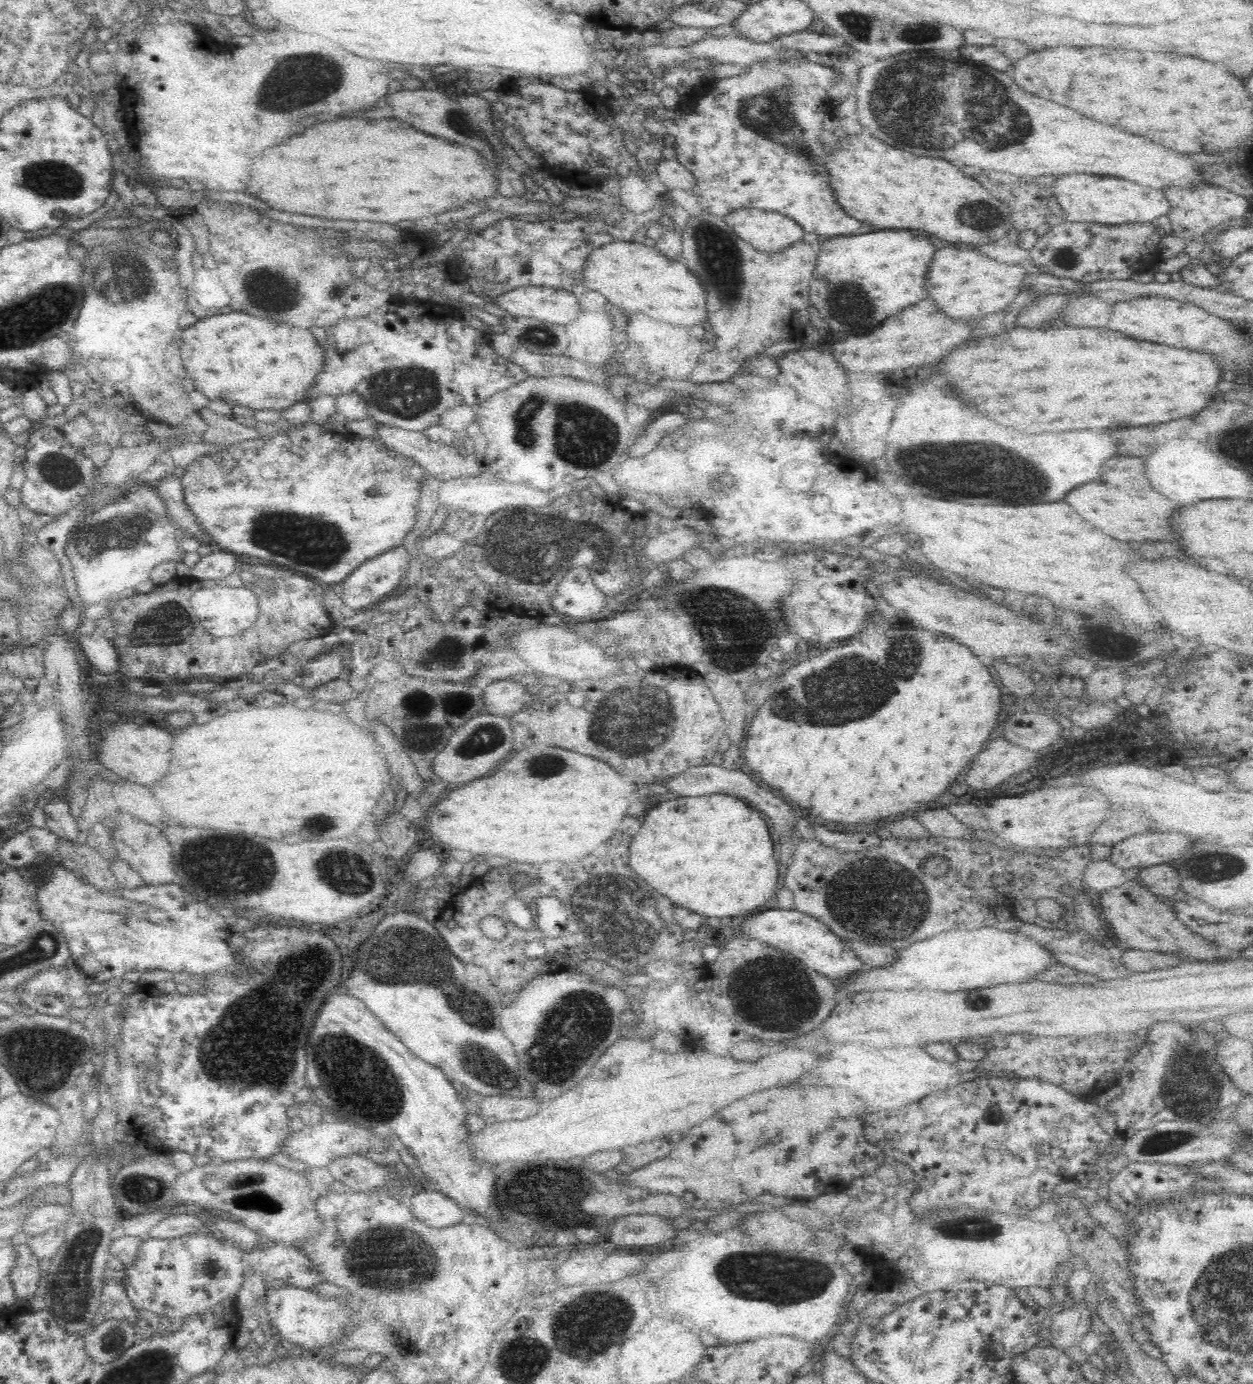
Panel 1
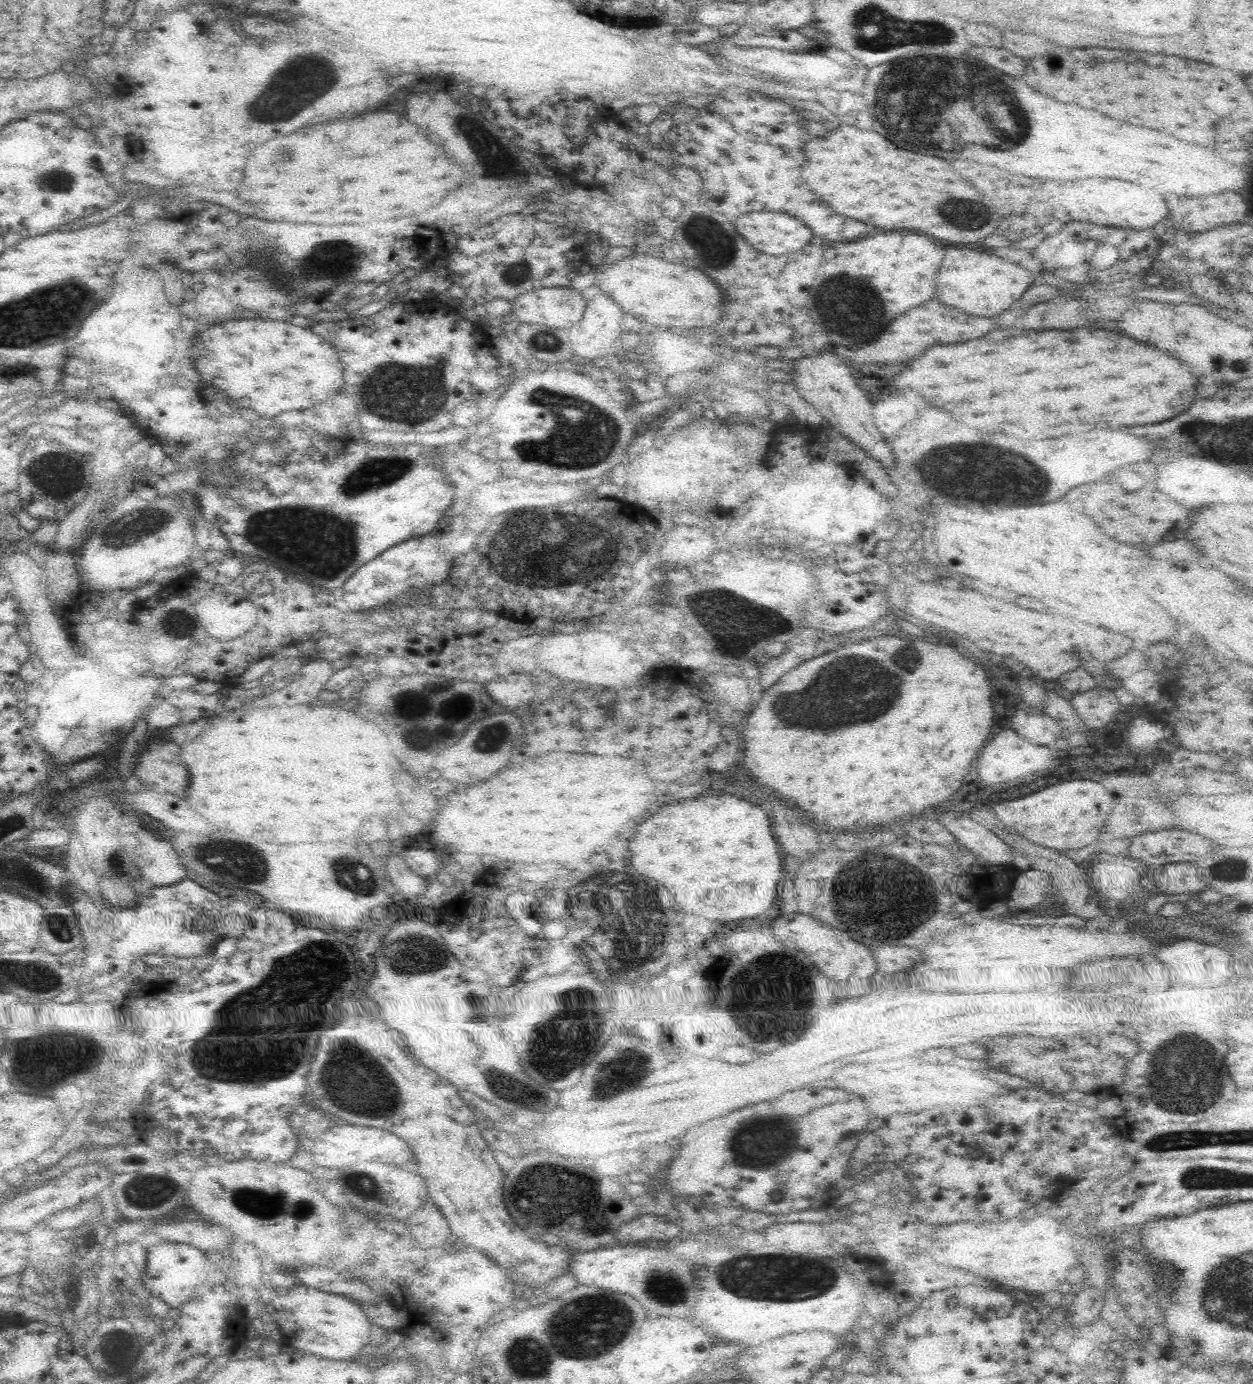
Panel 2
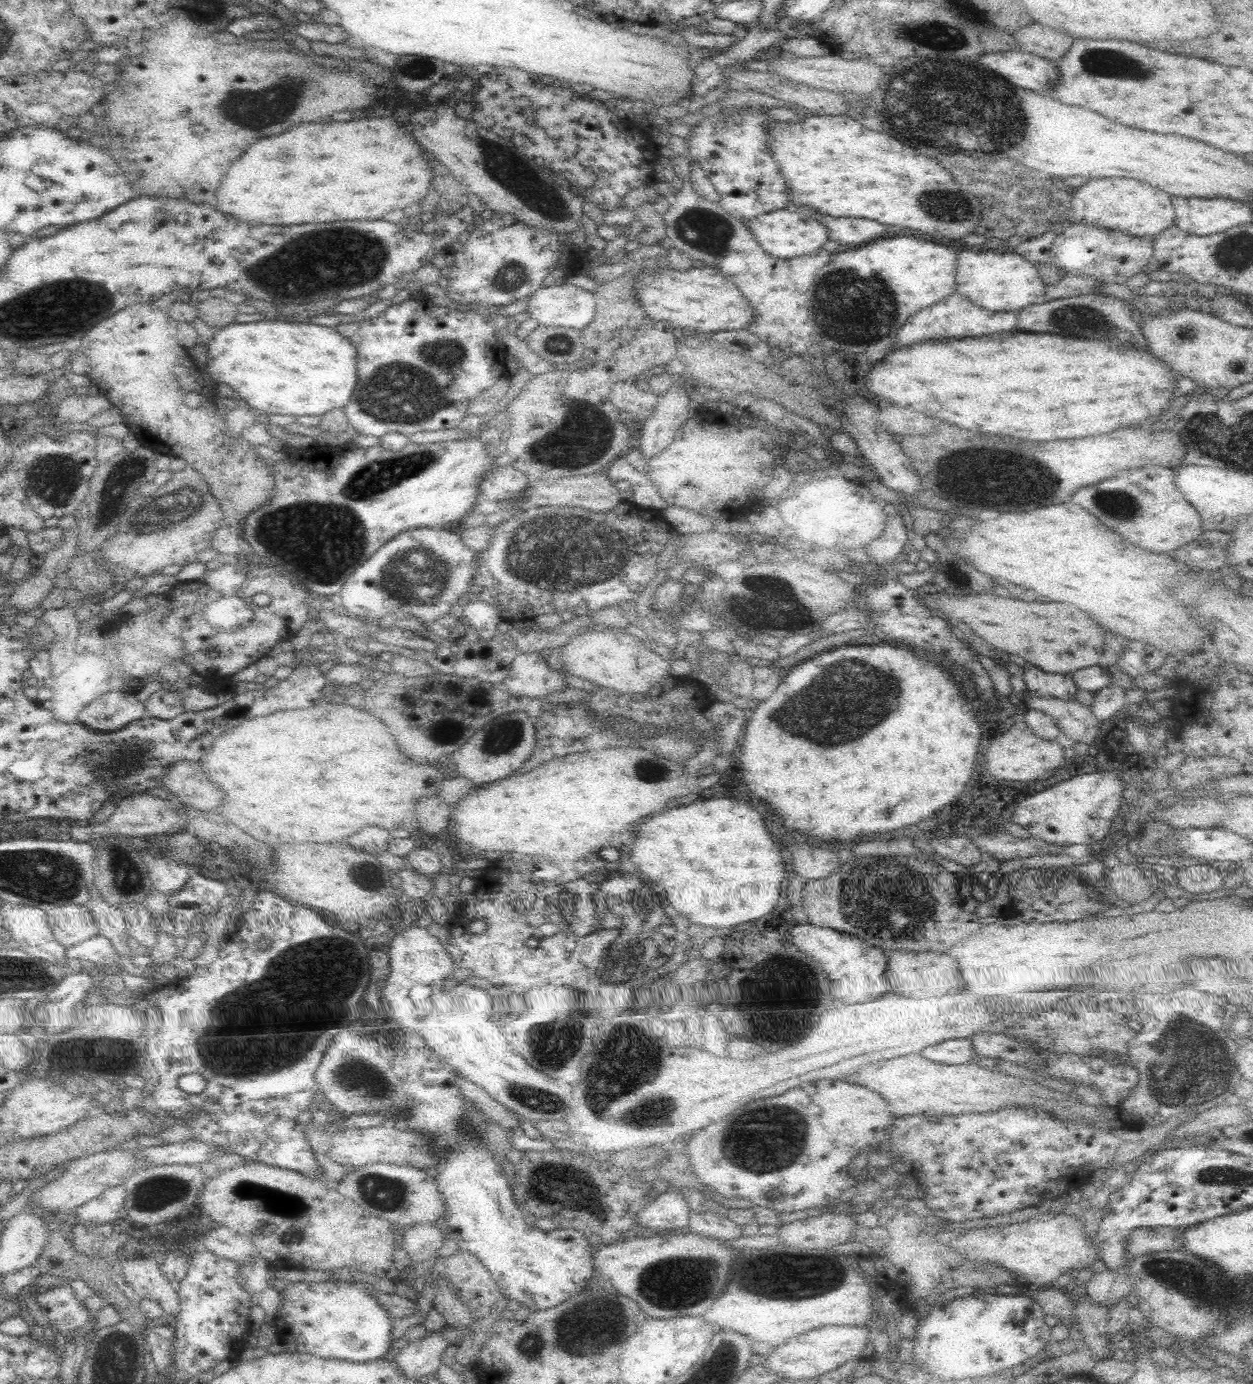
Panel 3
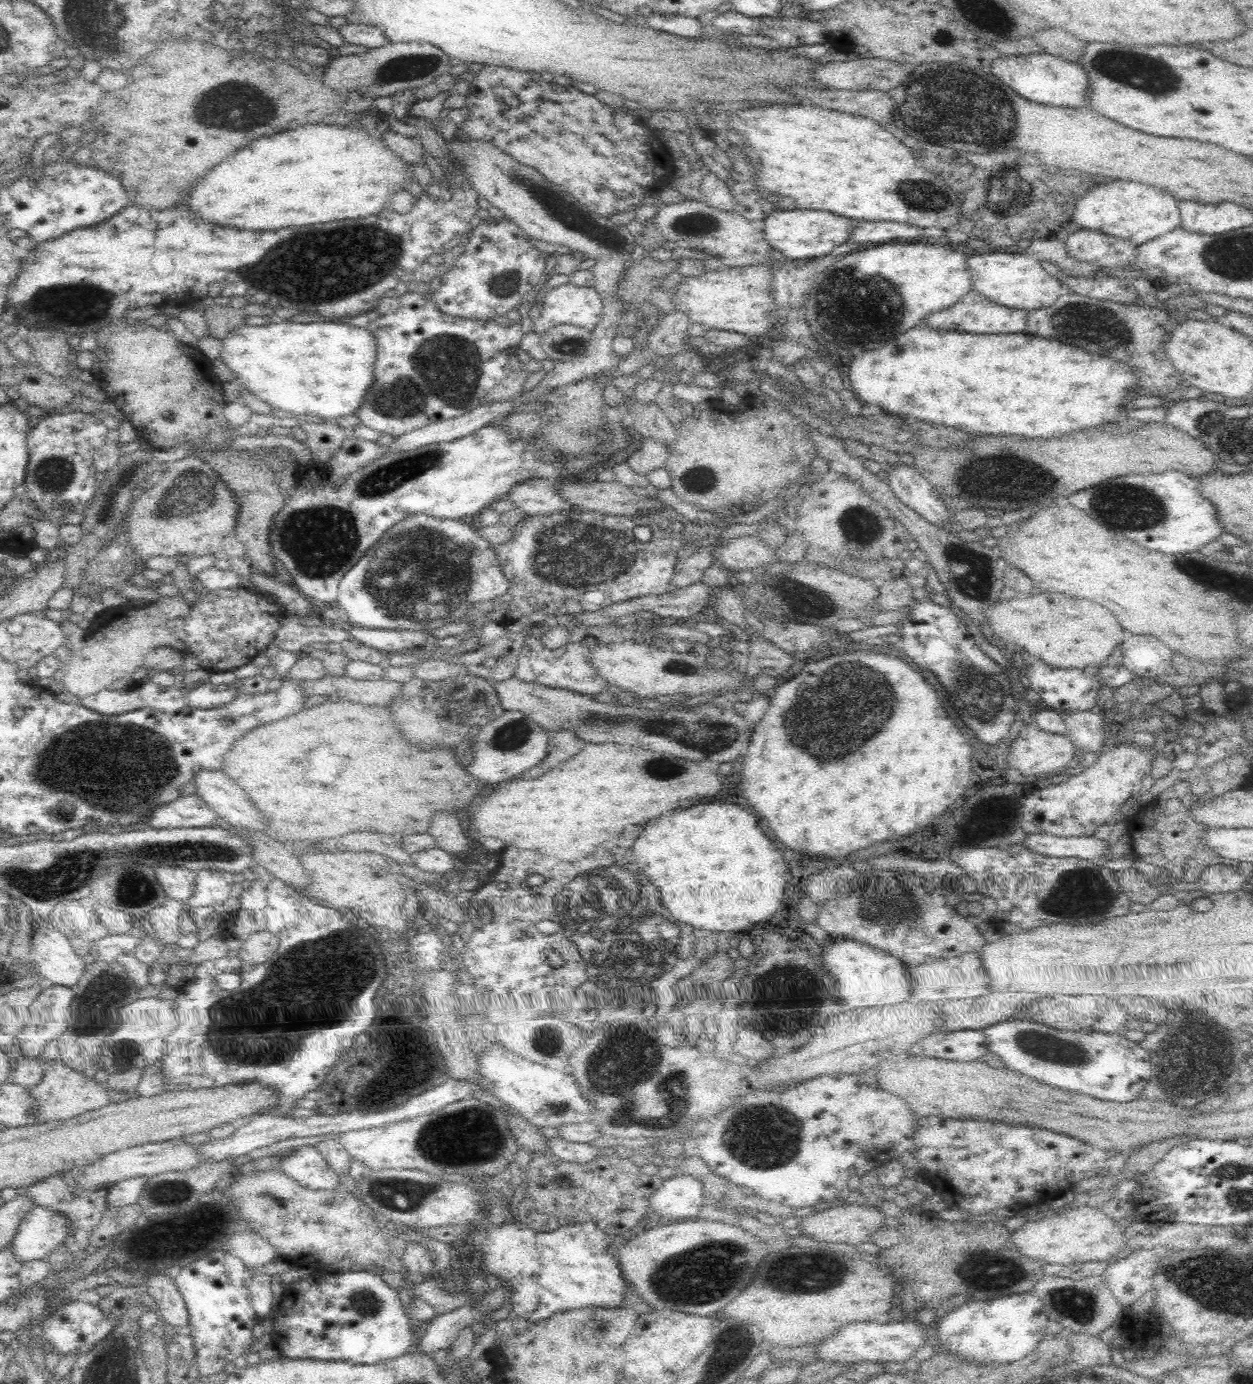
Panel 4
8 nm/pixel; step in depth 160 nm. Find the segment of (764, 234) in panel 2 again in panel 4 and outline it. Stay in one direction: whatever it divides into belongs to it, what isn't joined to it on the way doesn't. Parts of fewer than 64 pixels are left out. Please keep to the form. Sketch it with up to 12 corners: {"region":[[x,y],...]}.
{"region":[[774,210],[766,242],[790,262],[829,255],[848,240],[848,218]]}

